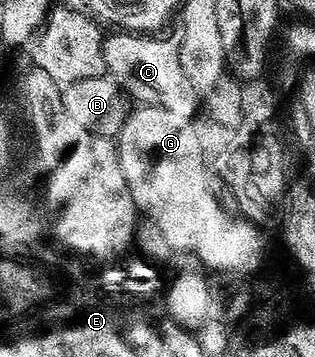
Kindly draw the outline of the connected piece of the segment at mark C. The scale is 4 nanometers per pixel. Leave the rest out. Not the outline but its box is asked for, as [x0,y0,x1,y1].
[104,32,198,118]

